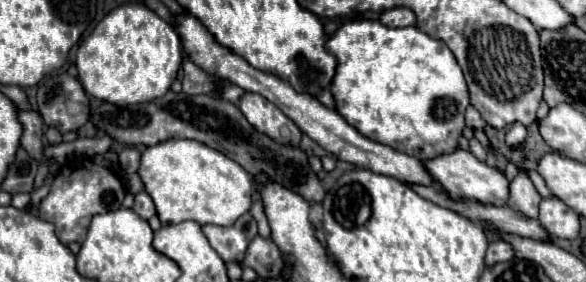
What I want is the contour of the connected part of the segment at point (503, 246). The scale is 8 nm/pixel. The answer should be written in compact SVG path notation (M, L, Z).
M496 239L488 245L488 253L486 253L486 265L496 265L496 263L504 263L504 261L510 261L514 259L514 249L508 241L502 241L502 239Z

